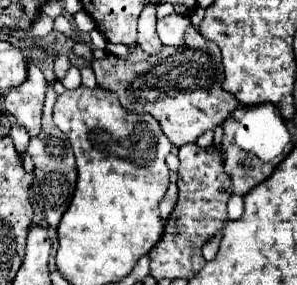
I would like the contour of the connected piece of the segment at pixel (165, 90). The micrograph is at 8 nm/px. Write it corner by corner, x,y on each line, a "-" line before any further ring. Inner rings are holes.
189,27
185,35
185,47
163,47
157,55
147,55
137,47
131,47
131,53
127,59
119,59
115,55
105,55
99,61
91,63
97,85
109,91
115,91
119,95
119,101
125,109
133,113
151,113
163,127
163,133
169,137
169,141
175,147
183,147
187,143
195,143
199,135
203,135
209,129
215,129
221,125
237,107
239,101
235,101
233,93
227,93
223,89
223,63
221,63
221,51
213,41
207,41
197,29

